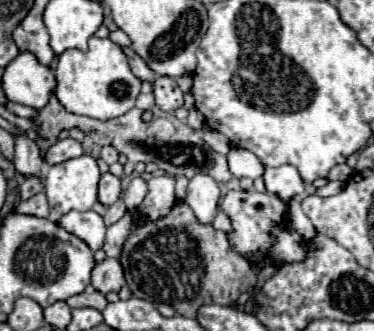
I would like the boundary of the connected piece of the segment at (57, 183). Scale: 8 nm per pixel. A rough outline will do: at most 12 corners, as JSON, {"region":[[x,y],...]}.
{"region":[[96,159],[52,165],[44,179],[50,207],[90,211],[98,201]]}

